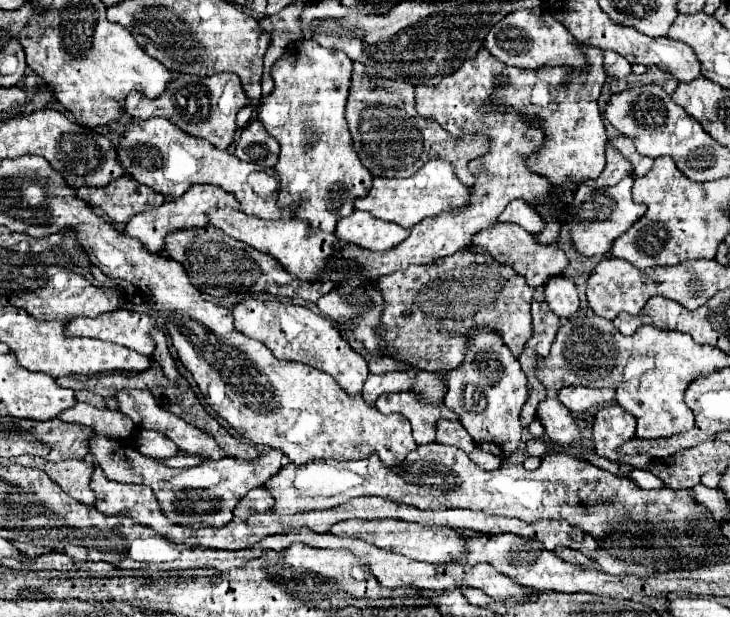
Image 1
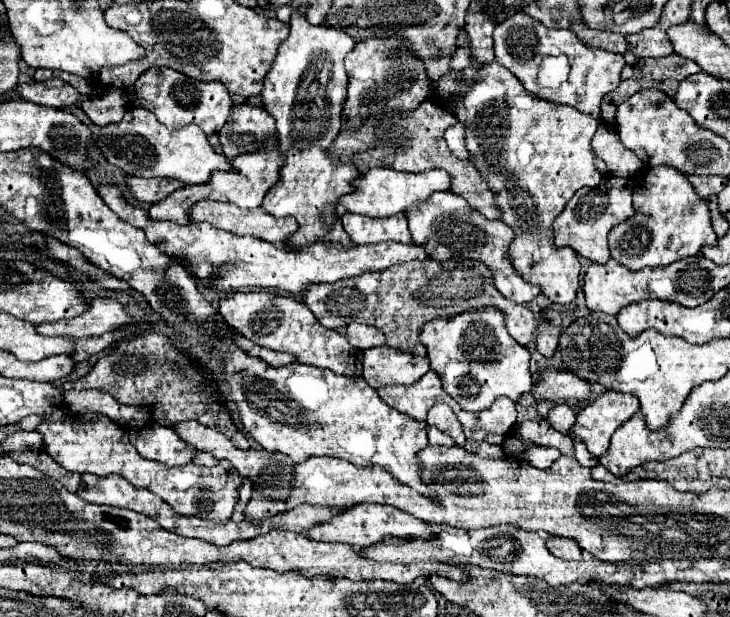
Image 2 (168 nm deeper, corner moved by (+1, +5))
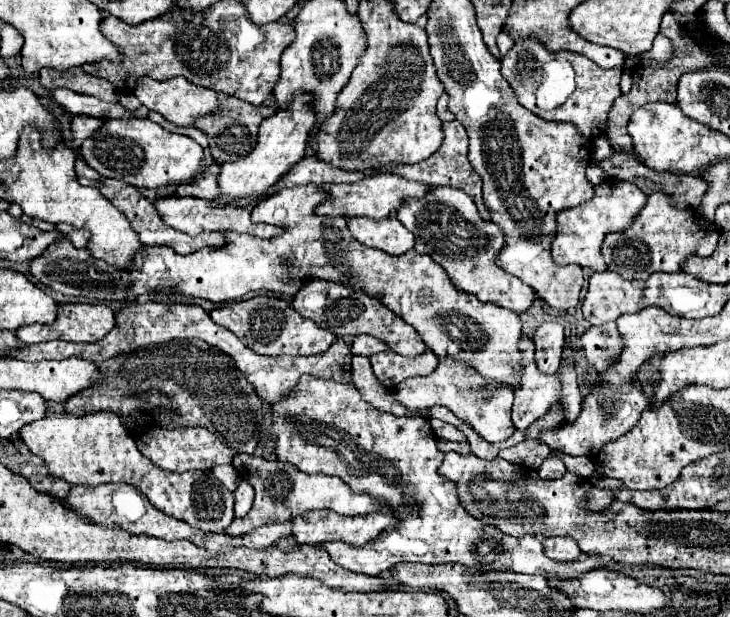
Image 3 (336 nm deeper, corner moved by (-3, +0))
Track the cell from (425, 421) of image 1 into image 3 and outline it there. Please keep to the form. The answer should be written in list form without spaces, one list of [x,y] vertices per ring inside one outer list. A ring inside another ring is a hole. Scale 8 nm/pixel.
[[[441,358],[439,366],[435,368],[433,374],[429,376],[419,376],[419,378],[409,378],[407,382],[401,382],[395,388],[395,398],[399,404],[403,404],[407,410],[413,412],[423,412],[433,406],[445,406],[449,408],[457,418],[467,422],[481,438],[487,442],[501,442],[509,438],[515,432],[513,420],[511,420],[511,406],[513,406],[513,390],[505,386],[497,386],[497,398],[483,400],[471,386],[485,386],[487,382],[475,374],[465,362],[453,360],[453,358]]]

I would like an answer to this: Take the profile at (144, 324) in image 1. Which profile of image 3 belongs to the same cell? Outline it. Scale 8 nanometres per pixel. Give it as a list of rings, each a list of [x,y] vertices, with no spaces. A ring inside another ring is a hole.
[[[63,304],[59,308],[57,320],[51,326],[47,326],[47,324],[29,324],[29,326],[21,326],[15,334],[17,334],[17,338],[21,338],[21,342],[27,342],[27,344],[39,344],[39,342],[49,342],[49,340],[97,342],[105,334],[109,334],[109,330],[113,330],[113,326],[115,326],[115,314],[107,306],[99,306],[99,304]]]

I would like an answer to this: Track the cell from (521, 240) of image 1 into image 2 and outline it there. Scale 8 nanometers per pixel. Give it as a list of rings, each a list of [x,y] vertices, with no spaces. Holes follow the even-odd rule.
[[[451,191],[433,193],[427,201],[419,203],[419,205],[411,205],[405,211],[405,217],[409,221],[409,231],[413,235],[413,243],[421,245],[431,259],[435,259],[435,261],[473,259],[473,261],[485,263],[493,273],[495,289],[509,301],[525,305],[539,295],[539,285],[531,285],[531,283],[523,281],[521,275],[505,259],[507,247],[513,241],[513,229],[499,219],[489,221],[489,219],[481,217],[481,213],[471,209],[463,197],[459,197]]]

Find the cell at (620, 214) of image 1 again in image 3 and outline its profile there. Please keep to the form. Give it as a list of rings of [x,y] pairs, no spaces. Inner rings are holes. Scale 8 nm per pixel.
[[[609,178],[609,182],[595,186],[595,196],[589,202],[557,214],[557,230],[555,230],[555,240],[551,244],[553,260],[561,266],[579,264],[595,272],[605,272],[607,264],[601,256],[603,238],[609,232],[627,230],[633,224],[633,218],[643,210],[645,202],[647,202],[647,196],[631,182]]]

